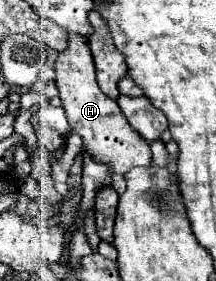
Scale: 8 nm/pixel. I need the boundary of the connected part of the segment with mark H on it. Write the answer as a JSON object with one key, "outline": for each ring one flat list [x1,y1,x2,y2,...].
{"outline":[[69,33,67,49,61,51,55,61,55,75,59,97,73,131,81,135,87,153,91,153,97,161,103,161,111,167,113,189,117,193,123,193,125,189,123,173,129,171,133,165,151,165,151,151,149,145,141,139,141,135,129,127,117,101,113,101,99,89,91,49,87,41,77,33]]}

